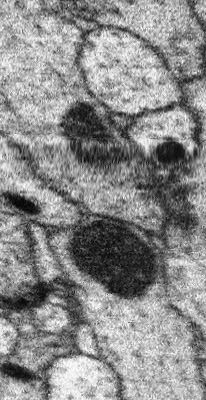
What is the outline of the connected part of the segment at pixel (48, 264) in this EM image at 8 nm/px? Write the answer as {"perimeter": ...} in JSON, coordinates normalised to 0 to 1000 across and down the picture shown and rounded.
{"perimeter":[[[150,555],[150,590],[160,590],[160,615],[170,615],[175,685],[199,713],[248,718],[257,708],[311,703],[316,675],[243,623],[214,568]]]}

